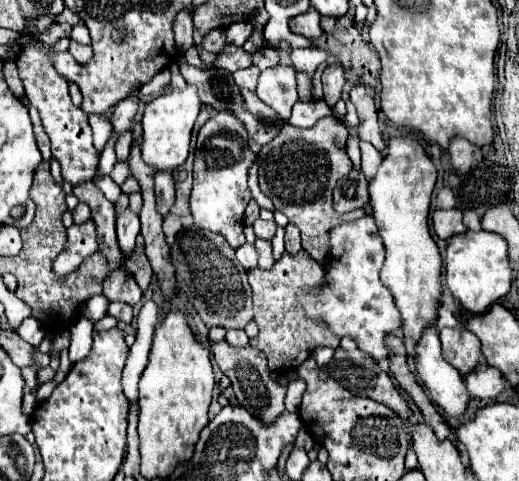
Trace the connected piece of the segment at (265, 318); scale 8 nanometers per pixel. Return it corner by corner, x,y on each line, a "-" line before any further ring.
299,251
293,257
285,253
275,263
275,267
267,271
255,267
247,275
249,275
249,285
253,289
255,321
259,325
259,335
249,343
267,355
271,371
285,371
285,369
295,371
313,353
315,347
325,345
335,349
339,345
339,337
333,335
323,321
307,317
297,301
299,289
317,293
325,277
321,265
315,259
311,259
305,251

